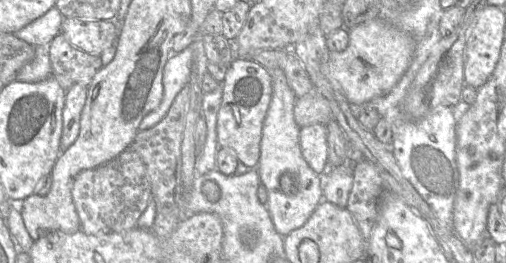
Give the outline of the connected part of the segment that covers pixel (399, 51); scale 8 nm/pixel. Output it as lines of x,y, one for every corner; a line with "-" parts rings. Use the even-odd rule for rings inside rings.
379,17
347,30
347,48
341,52
330,51
322,72
339,84
350,104
362,104
388,93
397,84
411,62
414,41
409,34

